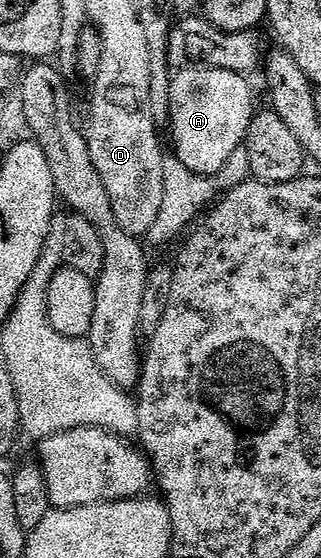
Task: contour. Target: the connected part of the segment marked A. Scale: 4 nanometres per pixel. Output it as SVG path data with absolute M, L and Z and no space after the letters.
M191 66L179 70L173 76L169 126L176 149L174 155L190 171L214 176L223 169L224 164L232 157L232 152L236 151L236 147L245 142L251 127L251 119L256 112L252 89L247 81L249 80L241 73L209 66Z

